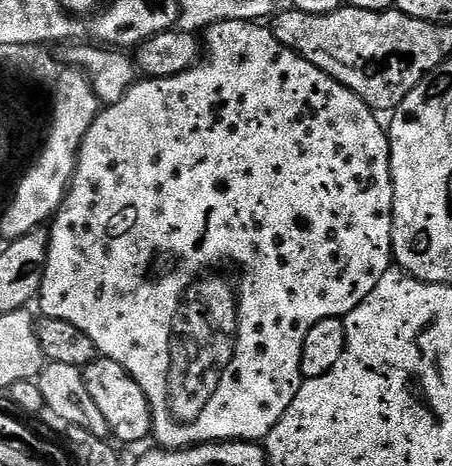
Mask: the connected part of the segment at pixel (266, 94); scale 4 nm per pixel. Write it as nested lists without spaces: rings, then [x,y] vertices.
[[[214,23],[203,34],[202,49],[202,59],[192,68],[173,77],[137,80],[118,103],[101,108],[76,156],[76,173],[68,193],[50,222],[48,262],[38,298],[44,317],[66,319],[78,331],[86,331],[97,354],[118,363],[142,387],[152,412],[152,437],[165,449],[190,449],[213,441],[263,442],[298,395],[302,347],[310,327],[322,323],[322,319],[347,317],[394,265],[392,144],[374,110],[326,71],[302,59],[290,47],[282,47],[267,24]]]

